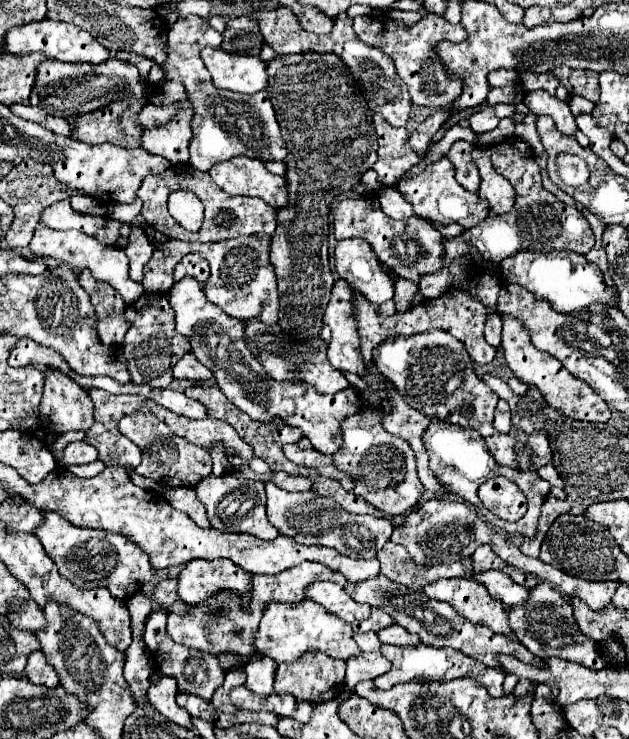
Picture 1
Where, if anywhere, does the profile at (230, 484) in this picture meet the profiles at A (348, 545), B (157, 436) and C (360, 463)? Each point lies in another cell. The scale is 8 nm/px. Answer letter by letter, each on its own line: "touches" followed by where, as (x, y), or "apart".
A: touches (266, 511)
B: touches (202, 479)
C: apart

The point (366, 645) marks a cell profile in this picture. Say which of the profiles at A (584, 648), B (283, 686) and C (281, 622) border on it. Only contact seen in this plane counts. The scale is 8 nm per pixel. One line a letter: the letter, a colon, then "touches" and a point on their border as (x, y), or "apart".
A: apart
B: touches (344, 675)
C: touches (357, 645)

